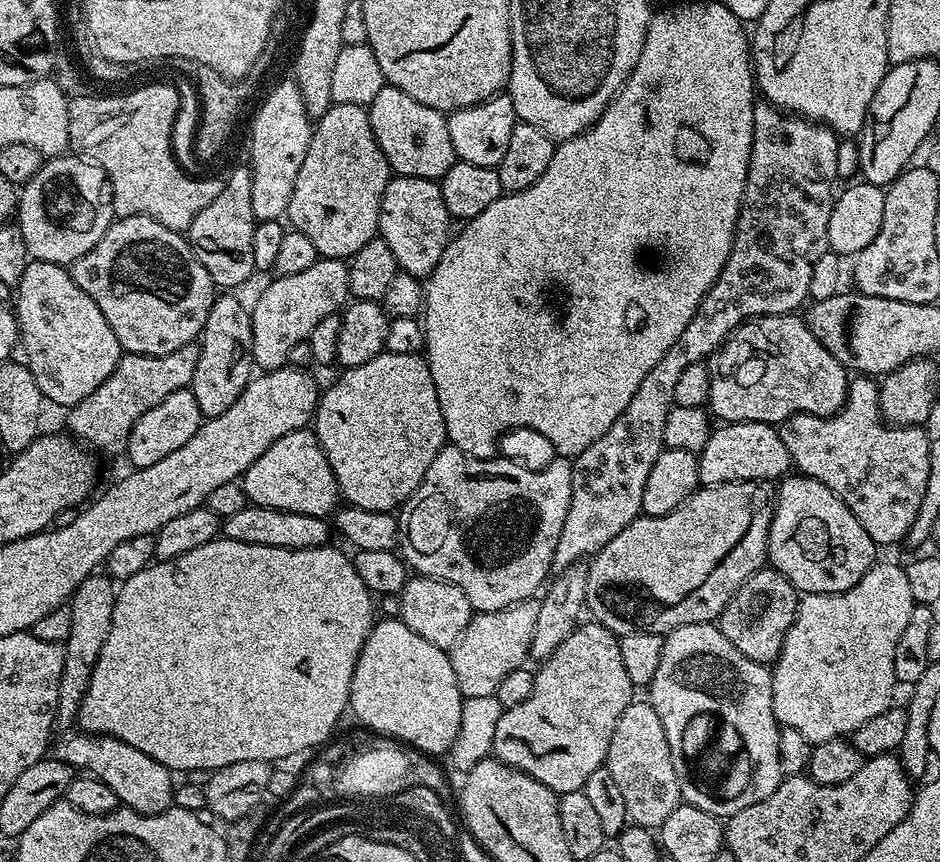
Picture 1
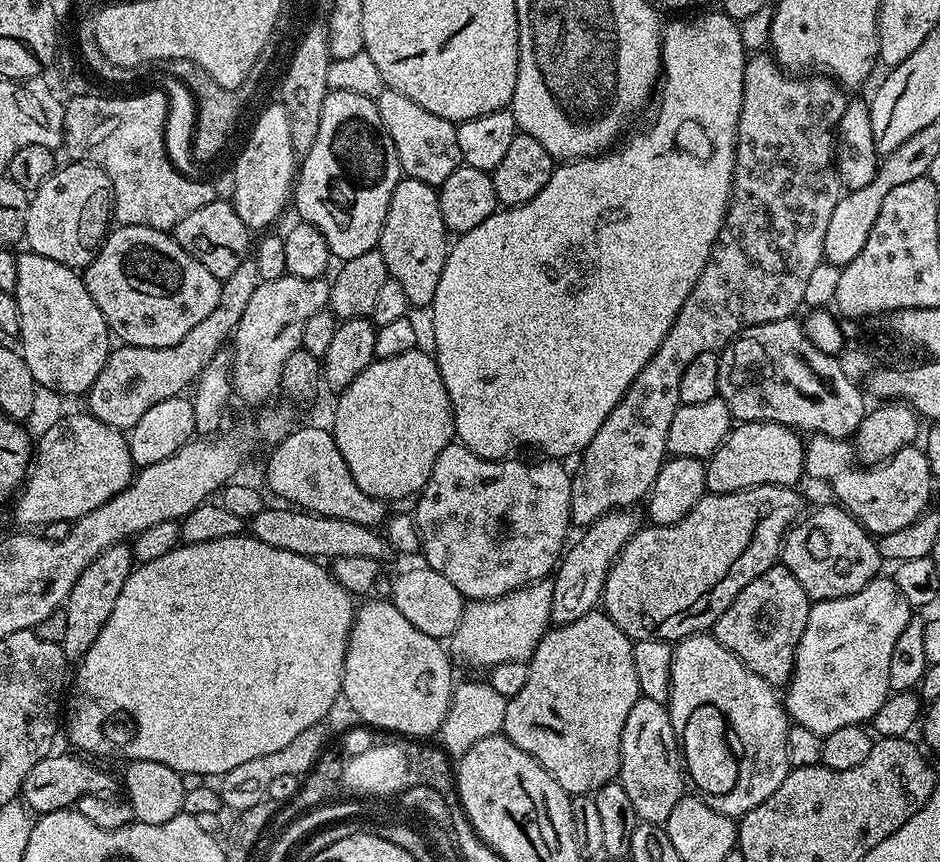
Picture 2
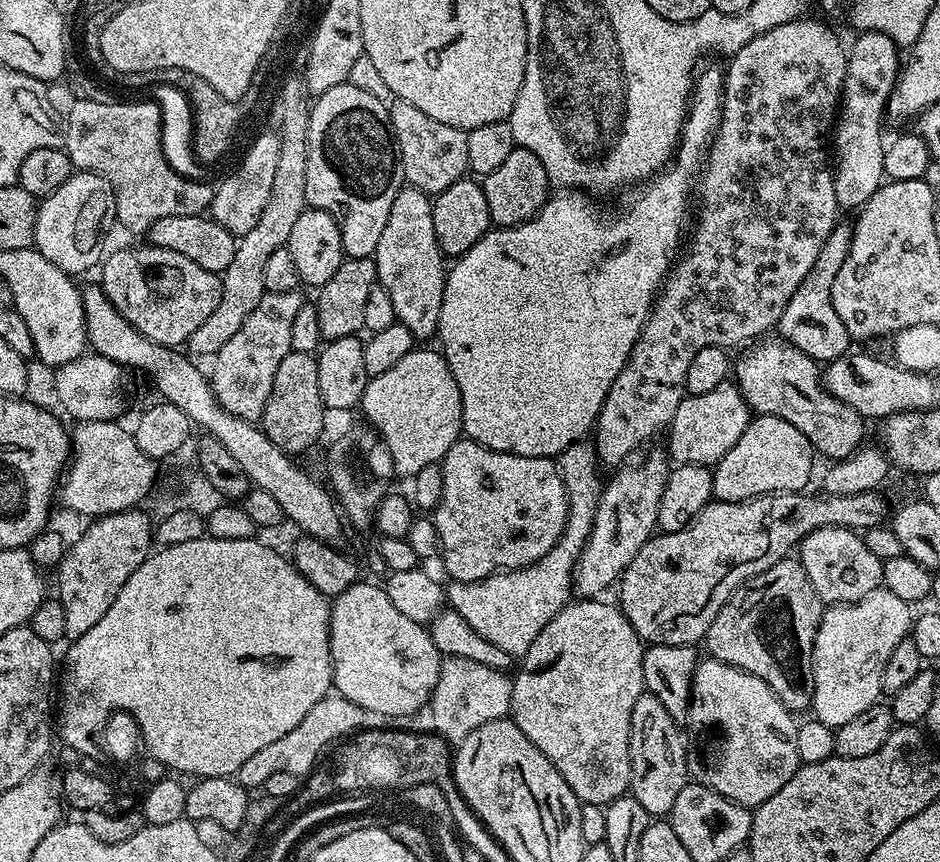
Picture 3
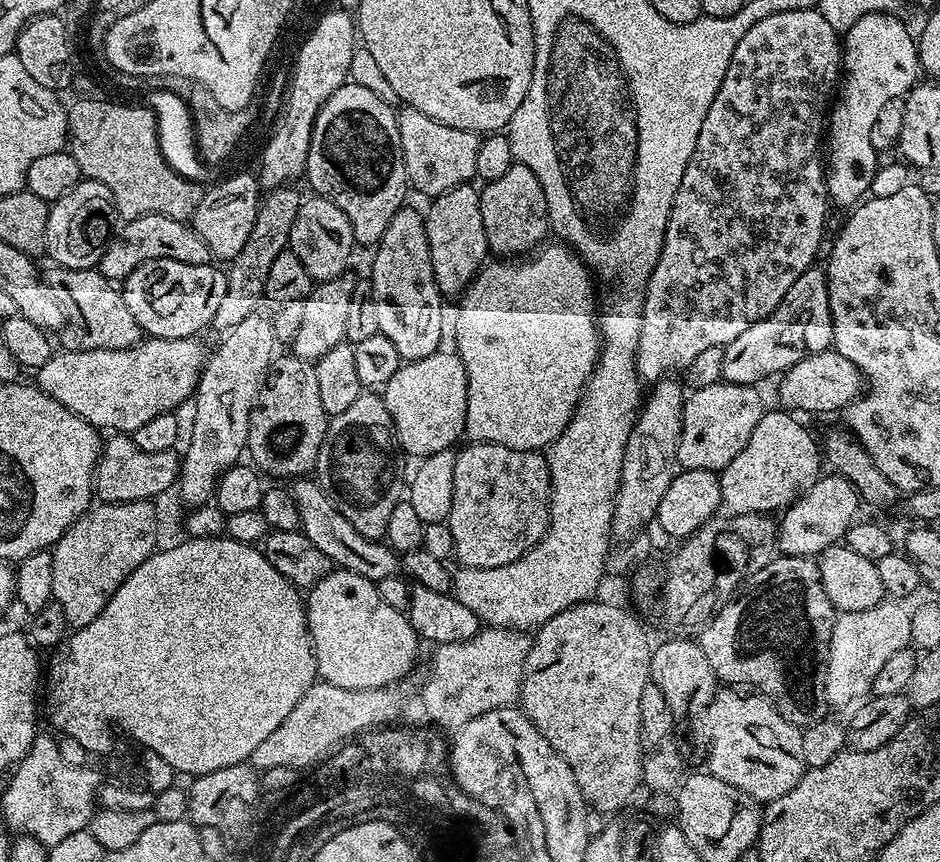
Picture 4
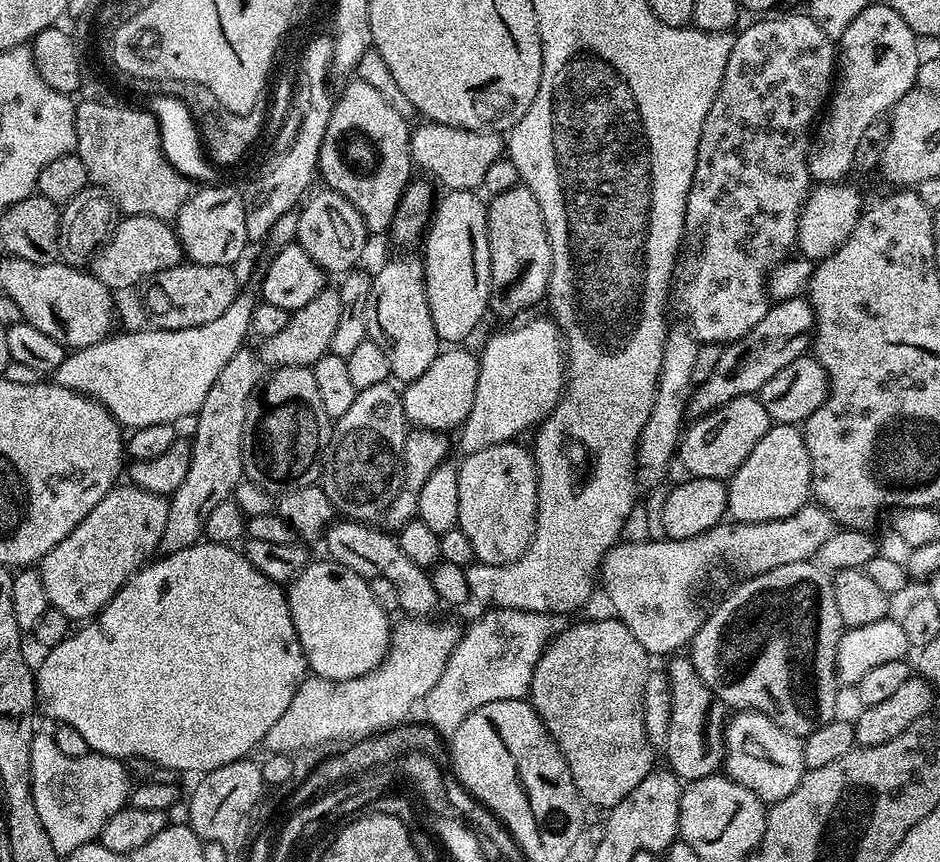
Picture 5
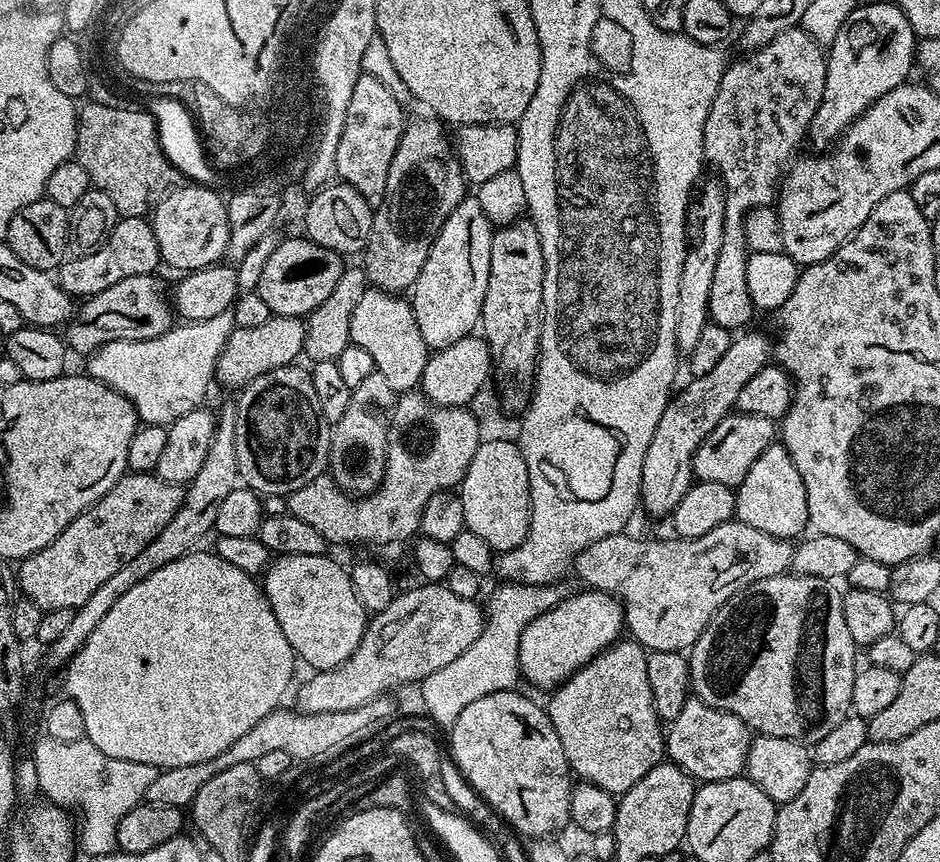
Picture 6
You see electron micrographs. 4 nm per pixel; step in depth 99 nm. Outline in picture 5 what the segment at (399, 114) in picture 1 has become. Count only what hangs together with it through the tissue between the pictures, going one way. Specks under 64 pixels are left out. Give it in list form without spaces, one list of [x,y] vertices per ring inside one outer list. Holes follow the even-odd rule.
[[[420,122],[417,128],[415,125],[408,138],[408,150],[412,154],[413,165],[419,170],[421,168],[425,177],[431,178],[437,185],[440,183],[441,189],[454,192],[479,189],[484,184],[486,170],[490,170],[490,166],[501,159],[505,148],[505,141],[499,131],[479,132],[431,122]]]

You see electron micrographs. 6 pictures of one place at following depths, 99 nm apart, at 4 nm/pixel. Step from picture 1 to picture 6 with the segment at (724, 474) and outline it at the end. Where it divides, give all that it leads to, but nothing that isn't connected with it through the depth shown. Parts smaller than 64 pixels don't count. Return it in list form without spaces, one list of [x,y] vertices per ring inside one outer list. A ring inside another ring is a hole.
[[[774,442],[762,450],[758,462],[750,466],[750,474],[742,478],[735,494],[735,519],[741,520],[746,526],[754,526],[754,530],[762,530],[762,534],[792,542],[801,535],[799,532],[803,528],[809,527],[806,486],[802,486],[802,474],[798,474],[798,466],[794,466],[783,443]]]

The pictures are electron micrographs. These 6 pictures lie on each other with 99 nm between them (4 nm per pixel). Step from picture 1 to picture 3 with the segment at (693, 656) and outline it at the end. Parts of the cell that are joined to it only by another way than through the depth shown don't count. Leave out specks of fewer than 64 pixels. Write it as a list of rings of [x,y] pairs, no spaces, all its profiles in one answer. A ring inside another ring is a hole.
[[[711,658],[701,659],[697,663],[696,673],[692,675],[692,701],[688,707],[686,724],[691,729],[693,726],[702,726],[704,722],[716,722],[716,760],[720,760],[708,774],[710,782],[716,786],[718,794],[749,810],[778,794],[778,790],[790,782],[802,763],[798,752],[797,717],[788,711],[774,690],[770,690],[762,678],[754,678],[754,674],[746,674],[726,662]]]

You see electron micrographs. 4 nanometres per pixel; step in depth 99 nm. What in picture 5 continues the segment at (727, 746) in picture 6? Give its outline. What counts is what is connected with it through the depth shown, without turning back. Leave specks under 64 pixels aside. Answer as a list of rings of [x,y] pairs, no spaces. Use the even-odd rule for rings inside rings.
[[[676,654],[667,664],[668,681],[672,684],[670,734],[666,734],[666,746],[662,750],[663,755],[668,755],[667,767],[684,782],[715,776],[721,771],[724,763],[726,709],[708,689],[706,682],[702,682],[691,658],[684,654]]]

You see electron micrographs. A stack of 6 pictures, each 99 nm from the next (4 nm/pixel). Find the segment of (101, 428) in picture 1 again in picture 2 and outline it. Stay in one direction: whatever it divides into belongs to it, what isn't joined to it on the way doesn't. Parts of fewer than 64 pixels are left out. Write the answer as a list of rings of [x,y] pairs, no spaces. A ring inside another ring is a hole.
[[[246,259],[242,266],[238,266],[238,270],[234,270],[234,274],[230,274],[228,280],[221,283],[218,306],[214,306],[214,310],[206,314],[206,318],[202,318],[202,322],[198,322],[198,326],[194,326],[194,330],[190,330],[182,342],[165,348],[129,344],[113,347],[98,378],[94,378],[92,387],[86,393],[87,411],[98,418],[98,422],[106,422],[106,426],[131,430],[138,418],[150,410],[150,406],[187,393],[195,385],[202,370],[210,366],[210,358],[214,358],[214,354],[221,352],[231,341],[238,322],[242,322],[242,313],[260,281],[255,259]]]

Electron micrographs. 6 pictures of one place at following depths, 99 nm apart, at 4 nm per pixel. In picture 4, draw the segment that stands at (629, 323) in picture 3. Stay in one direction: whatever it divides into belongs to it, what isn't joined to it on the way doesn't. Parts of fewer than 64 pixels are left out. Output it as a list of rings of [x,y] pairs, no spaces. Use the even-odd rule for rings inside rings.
[[[563,242],[545,243],[523,258],[496,258],[485,263],[476,273],[471,284],[464,289],[459,297],[460,309],[456,312],[456,345],[454,351],[460,357],[462,366],[466,370],[468,379],[468,397],[466,398],[466,426],[464,436],[477,444],[498,444],[510,442],[514,450],[538,452],[547,449],[566,430],[574,410],[580,404],[580,398],[588,386],[588,380],[596,368],[596,361],[600,358],[602,341],[597,324],[598,304],[592,301],[592,280],[590,269],[567,244]]]

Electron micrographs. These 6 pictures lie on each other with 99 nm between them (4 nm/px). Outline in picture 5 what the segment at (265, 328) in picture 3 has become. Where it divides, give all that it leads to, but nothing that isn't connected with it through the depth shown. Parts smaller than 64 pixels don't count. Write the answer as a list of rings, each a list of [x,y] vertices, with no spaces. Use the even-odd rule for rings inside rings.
[[[240,347],[222,366],[221,373],[210,386],[200,411],[194,416],[196,433],[190,436],[190,470],[186,470],[182,486],[172,492],[168,501],[166,526],[160,532],[158,548],[161,553],[177,552],[197,543],[204,536],[204,520],[210,518],[214,506],[229,499],[240,481],[245,479],[242,466],[242,430],[246,422],[248,402],[257,391],[258,381],[262,376],[262,365],[257,353],[248,348]]]

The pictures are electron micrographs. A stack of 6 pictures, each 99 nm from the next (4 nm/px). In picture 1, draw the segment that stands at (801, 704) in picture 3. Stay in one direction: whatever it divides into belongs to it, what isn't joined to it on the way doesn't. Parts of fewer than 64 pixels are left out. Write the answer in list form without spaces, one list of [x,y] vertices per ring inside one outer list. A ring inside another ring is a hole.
[[[771,566],[759,568],[741,588],[734,598],[724,608],[718,617],[718,627],[746,658],[759,664],[771,665],[780,656],[782,642],[790,630],[800,605],[801,597],[796,587]]]

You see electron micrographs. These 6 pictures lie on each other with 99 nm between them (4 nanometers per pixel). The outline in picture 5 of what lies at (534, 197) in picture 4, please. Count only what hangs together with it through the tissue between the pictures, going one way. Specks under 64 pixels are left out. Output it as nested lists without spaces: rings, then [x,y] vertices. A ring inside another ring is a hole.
[[[518,183],[495,193],[487,201],[488,241],[490,242],[490,274],[494,295],[490,300],[491,315],[501,316],[504,322],[512,322],[527,308],[543,301],[548,294],[548,283],[552,273],[550,242],[546,234],[546,222],[538,206],[538,198]]]

